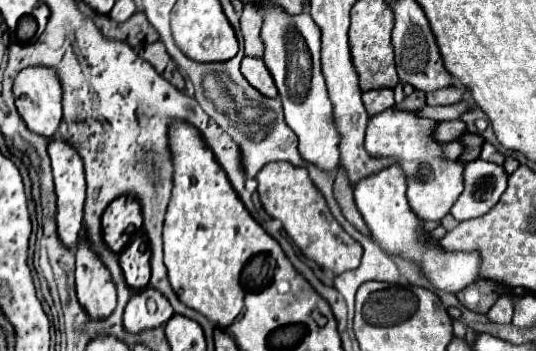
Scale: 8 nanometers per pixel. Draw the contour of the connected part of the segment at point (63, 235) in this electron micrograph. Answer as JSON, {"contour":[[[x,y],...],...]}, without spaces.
{"contour":[[[54,138],[48,144],[48,154],[52,160],[52,174],[54,174],[54,188],[56,188],[56,230],[62,246],[68,250],[76,250],[80,242],[80,232],[82,232],[82,208],[84,208],[84,194],[86,194],[86,182],[84,182],[84,166],[74,152],[74,148],[60,140]]]}

